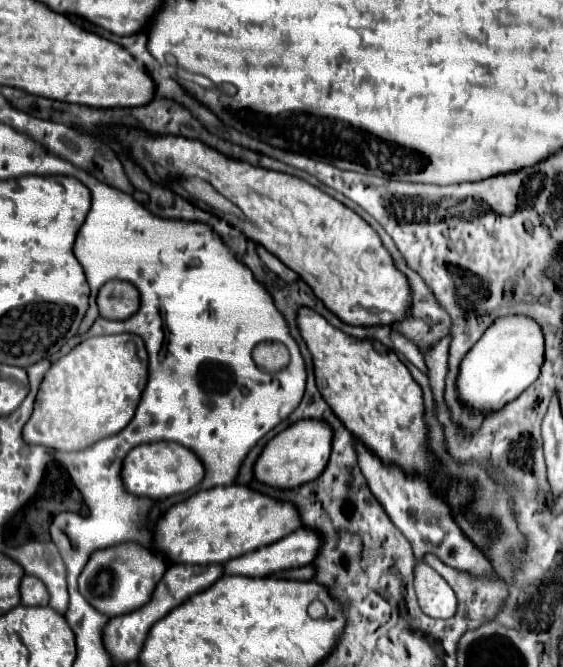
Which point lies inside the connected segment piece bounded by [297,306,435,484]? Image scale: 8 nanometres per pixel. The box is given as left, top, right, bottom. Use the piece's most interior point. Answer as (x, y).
(367, 386)

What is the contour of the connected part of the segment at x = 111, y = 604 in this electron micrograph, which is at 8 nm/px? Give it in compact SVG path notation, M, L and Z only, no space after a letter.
M133 542L117 544L93 552L79 576L79 592L93 608L103 612L105 616L119 616L141 608L151 598L151 592L165 574L165 570L167 564L157 558L149 548L143 548Z

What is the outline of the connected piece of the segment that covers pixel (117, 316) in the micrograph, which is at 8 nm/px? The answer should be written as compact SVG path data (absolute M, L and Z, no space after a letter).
M111 280L97 294L99 314L107 320L125 320L139 308L139 292L131 282Z

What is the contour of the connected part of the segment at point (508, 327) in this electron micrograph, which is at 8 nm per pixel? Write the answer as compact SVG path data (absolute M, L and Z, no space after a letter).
M505 316L493 322L493 328L465 354L457 376L457 398L469 412L489 416L515 400L539 376L543 364L543 332L527 316Z

